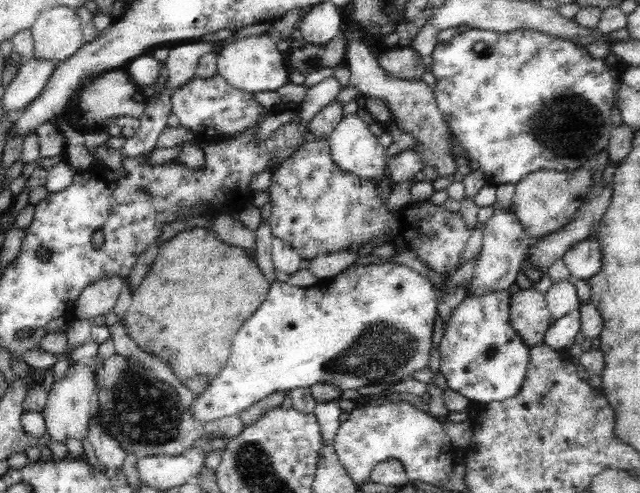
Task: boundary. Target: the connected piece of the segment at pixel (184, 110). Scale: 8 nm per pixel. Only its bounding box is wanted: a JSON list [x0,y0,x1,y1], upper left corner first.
[171,74,267,142]

